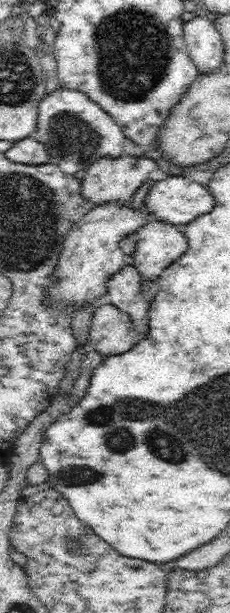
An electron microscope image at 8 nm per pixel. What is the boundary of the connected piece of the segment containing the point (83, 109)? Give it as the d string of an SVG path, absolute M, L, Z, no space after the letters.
M60 87L45 94L38 105L38 123L36 124L38 141L45 146L49 162L56 164L66 174L85 171L97 159L109 157L117 159L124 154L125 135L115 120L99 104L79 90Z

